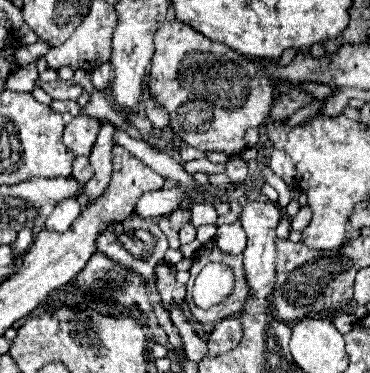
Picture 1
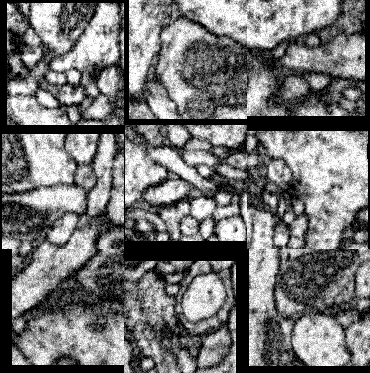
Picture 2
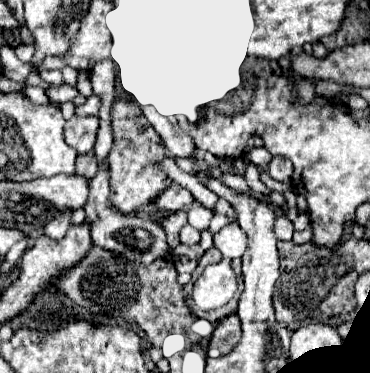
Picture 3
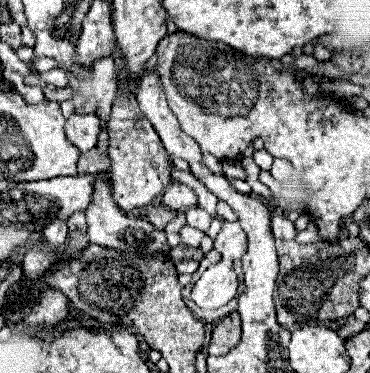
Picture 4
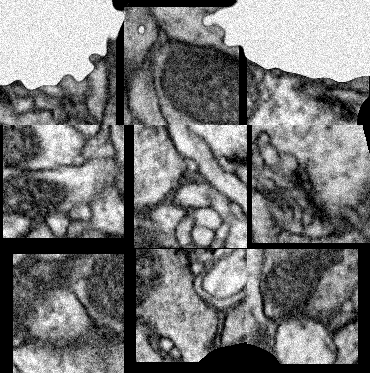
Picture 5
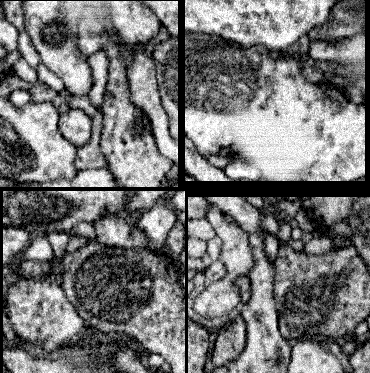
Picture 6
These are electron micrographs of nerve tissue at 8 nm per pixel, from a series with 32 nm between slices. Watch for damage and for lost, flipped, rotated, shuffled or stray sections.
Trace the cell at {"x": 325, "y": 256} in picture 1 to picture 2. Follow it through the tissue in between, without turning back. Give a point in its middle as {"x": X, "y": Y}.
{"x": 313, "y": 275}

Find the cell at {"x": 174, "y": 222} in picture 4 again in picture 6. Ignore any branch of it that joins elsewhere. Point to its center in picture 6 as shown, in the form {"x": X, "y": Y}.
{"x": 175, "y": 241}

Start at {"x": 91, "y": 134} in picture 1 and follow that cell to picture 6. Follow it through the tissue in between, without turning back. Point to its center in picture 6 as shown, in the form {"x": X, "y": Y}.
{"x": 74, "y": 125}

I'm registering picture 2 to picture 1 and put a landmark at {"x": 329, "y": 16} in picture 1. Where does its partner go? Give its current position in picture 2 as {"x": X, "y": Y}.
{"x": 323, "y": 7}

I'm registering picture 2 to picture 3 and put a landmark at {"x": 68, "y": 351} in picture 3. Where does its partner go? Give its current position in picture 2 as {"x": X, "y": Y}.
{"x": 79, "y": 342}

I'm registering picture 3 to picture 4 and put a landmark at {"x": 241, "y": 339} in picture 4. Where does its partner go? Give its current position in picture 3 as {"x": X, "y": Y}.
{"x": 241, "y": 339}

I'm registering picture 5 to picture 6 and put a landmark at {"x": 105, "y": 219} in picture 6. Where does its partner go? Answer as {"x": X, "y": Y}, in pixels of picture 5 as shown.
{"x": 106, "y": 203}

